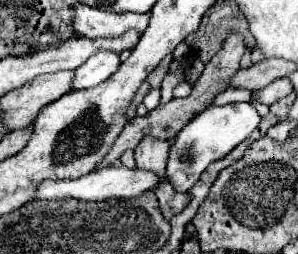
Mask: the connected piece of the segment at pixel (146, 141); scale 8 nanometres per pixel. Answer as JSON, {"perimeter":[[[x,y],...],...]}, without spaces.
{"perimeter":[[[143,138],[139,142],[139,146],[135,148],[135,162],[137,168],[141,170],[149,170],[153,174],[159,176],[159,180],[163,182],[165,176],[165,160],[167,160],[167,152],[169,152],[169,142],[161,142],[157,138]]]}

